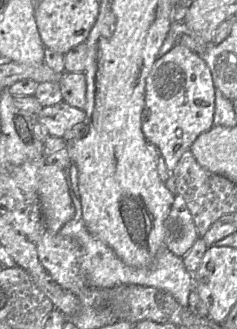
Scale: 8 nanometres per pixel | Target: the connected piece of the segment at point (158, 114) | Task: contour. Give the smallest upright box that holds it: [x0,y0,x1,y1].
[142,45,215,171]

